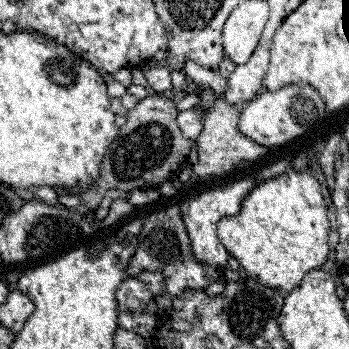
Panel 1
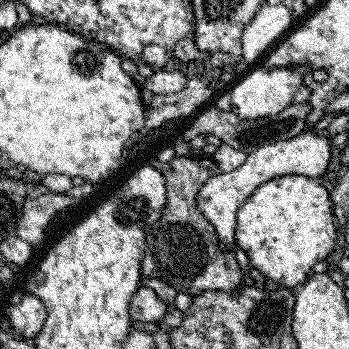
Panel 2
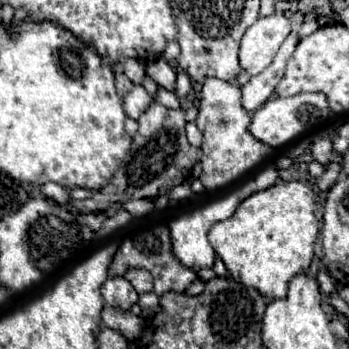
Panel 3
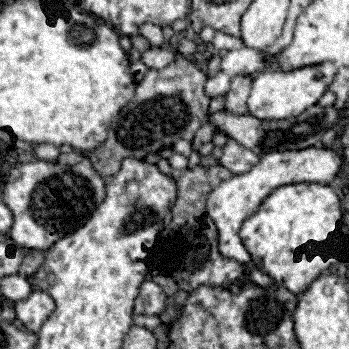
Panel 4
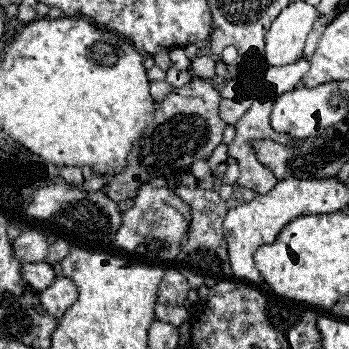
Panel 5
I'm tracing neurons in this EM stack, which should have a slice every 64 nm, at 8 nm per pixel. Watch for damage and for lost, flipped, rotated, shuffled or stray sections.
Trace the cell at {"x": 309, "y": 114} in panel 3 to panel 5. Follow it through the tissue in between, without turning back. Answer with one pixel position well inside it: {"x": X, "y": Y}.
{"x": 304, "y": 113}

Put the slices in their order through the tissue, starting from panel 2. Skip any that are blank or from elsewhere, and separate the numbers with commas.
2, 4, 5, 1, 3

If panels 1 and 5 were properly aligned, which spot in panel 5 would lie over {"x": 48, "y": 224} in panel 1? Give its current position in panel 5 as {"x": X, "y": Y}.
{"x": 77, "y": 212}

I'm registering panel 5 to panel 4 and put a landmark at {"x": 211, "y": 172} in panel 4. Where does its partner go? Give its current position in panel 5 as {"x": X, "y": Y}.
{"x": 230, "y": 191}

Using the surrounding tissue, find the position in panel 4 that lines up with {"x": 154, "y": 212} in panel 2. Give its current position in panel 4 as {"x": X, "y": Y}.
{"x": 168, "y": 213}

